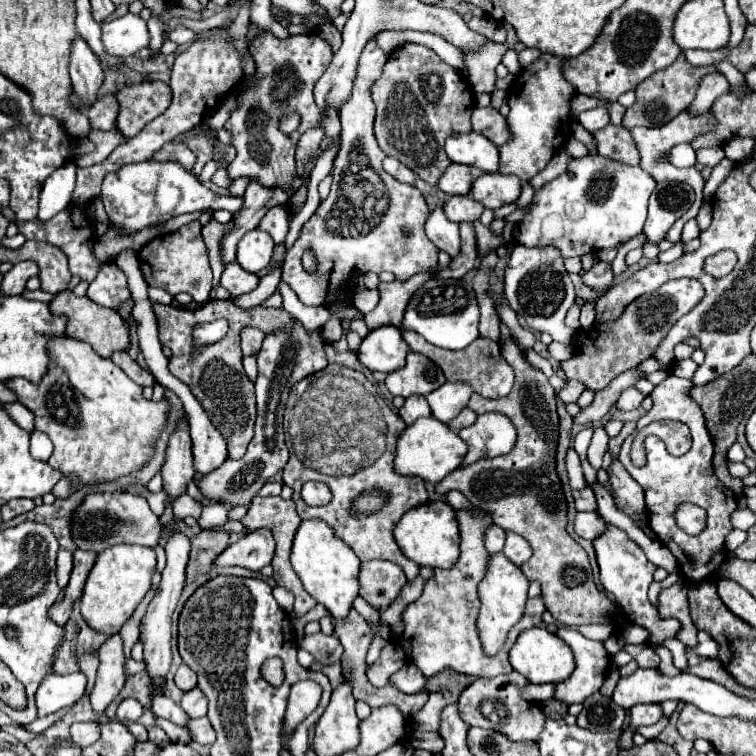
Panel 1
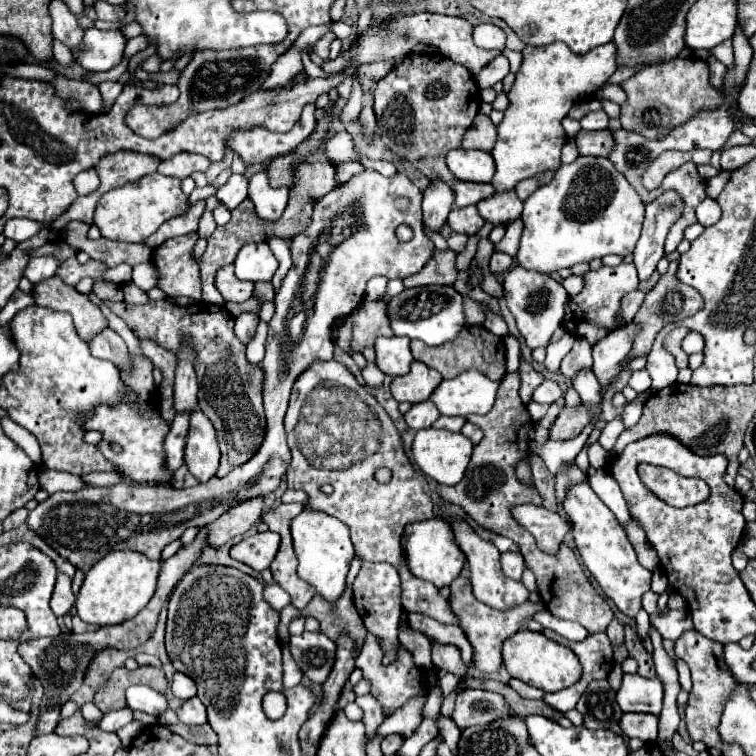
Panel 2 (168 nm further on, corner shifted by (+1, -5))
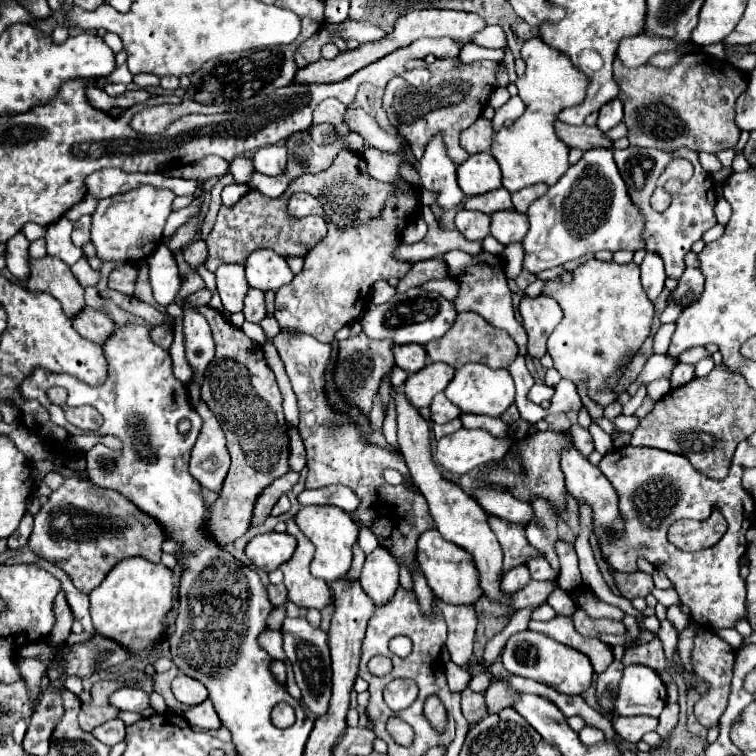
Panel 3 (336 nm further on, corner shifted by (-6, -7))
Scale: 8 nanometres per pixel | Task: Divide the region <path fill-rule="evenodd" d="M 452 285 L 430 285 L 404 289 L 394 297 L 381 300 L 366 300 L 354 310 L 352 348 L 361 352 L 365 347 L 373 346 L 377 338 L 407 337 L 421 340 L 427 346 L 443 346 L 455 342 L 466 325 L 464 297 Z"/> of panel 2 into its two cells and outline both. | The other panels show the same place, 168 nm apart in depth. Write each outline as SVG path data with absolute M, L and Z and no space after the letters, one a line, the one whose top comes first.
M430 285L404 289L394 297L385 297L388 302L388 319L394 335L421 340L427 346L443 346L455 342L466 325L464 297L452 285Z
M366 300L354 310L352 348L361 352L365 347L373 346L377 338L392 337L394 331L388 319L388 302Z

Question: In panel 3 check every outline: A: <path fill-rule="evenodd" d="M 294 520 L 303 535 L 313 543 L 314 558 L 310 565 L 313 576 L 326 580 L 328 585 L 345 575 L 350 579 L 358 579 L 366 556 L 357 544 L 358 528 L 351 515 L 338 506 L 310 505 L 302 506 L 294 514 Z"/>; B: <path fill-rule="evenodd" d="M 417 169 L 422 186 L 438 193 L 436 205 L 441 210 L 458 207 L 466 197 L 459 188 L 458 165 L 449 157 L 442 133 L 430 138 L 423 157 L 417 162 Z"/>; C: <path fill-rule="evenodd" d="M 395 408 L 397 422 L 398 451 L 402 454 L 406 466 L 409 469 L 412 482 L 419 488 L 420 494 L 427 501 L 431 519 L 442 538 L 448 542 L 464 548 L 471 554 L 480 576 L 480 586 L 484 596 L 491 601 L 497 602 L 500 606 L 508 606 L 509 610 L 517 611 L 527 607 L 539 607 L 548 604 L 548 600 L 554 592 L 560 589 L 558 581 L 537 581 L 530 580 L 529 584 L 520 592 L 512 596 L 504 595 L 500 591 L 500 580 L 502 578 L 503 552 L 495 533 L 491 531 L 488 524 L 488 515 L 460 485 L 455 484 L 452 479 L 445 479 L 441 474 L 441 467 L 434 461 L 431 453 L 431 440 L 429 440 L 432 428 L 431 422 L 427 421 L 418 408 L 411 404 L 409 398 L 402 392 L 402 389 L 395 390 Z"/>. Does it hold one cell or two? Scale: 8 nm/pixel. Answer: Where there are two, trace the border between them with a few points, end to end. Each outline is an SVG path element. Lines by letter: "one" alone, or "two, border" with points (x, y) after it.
A: two, border (356, 542), (351, 549), (351, 563), (346, 575)
B: one
C: one

